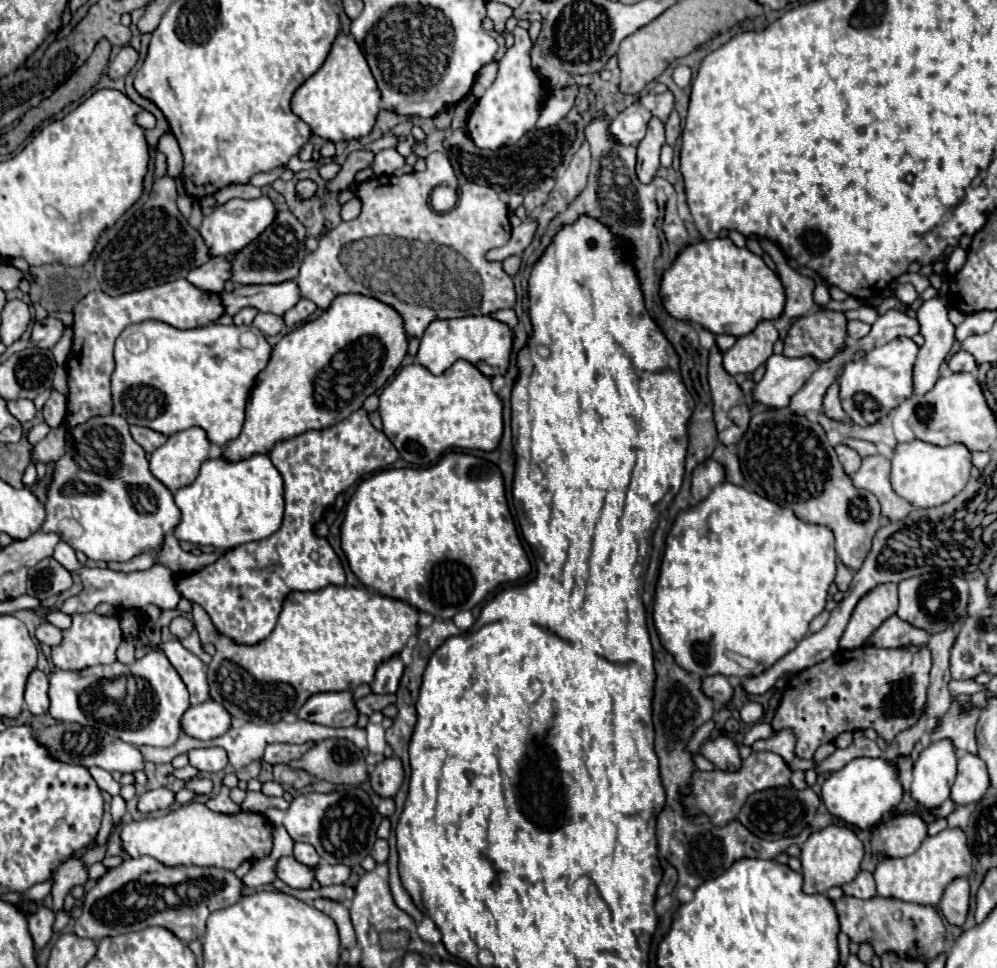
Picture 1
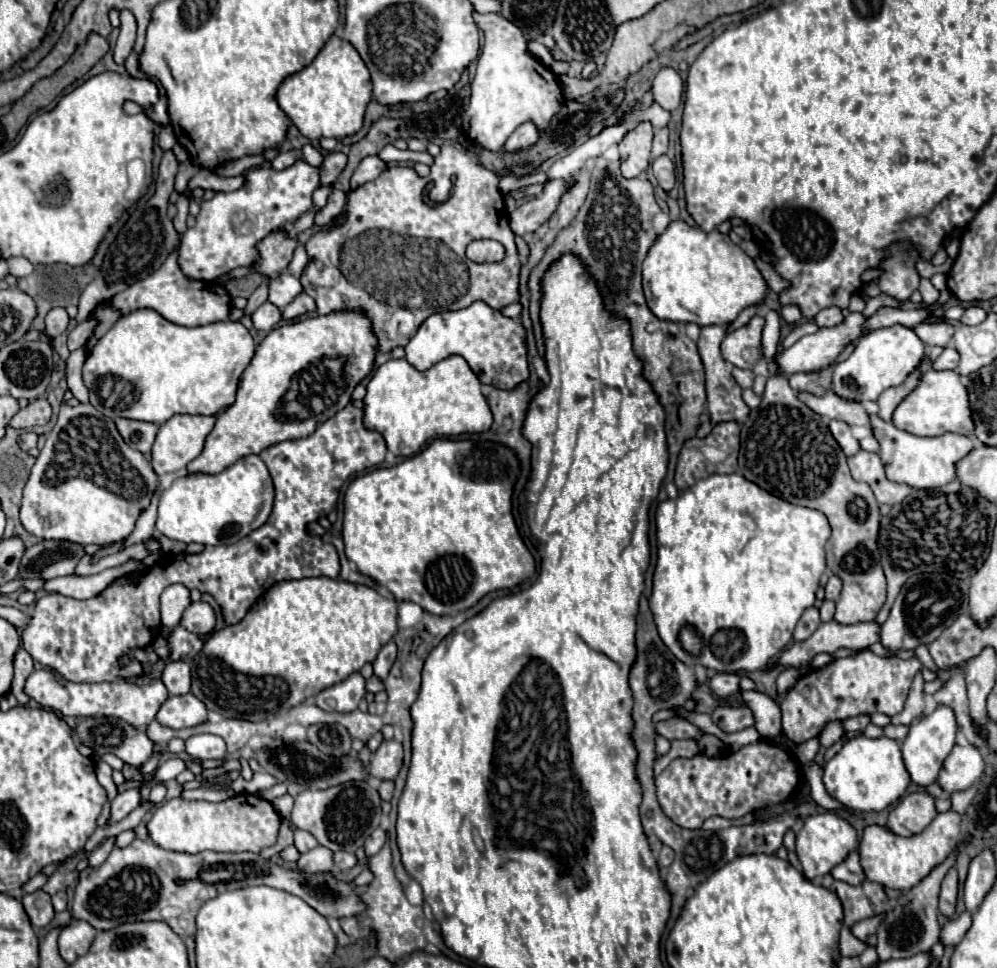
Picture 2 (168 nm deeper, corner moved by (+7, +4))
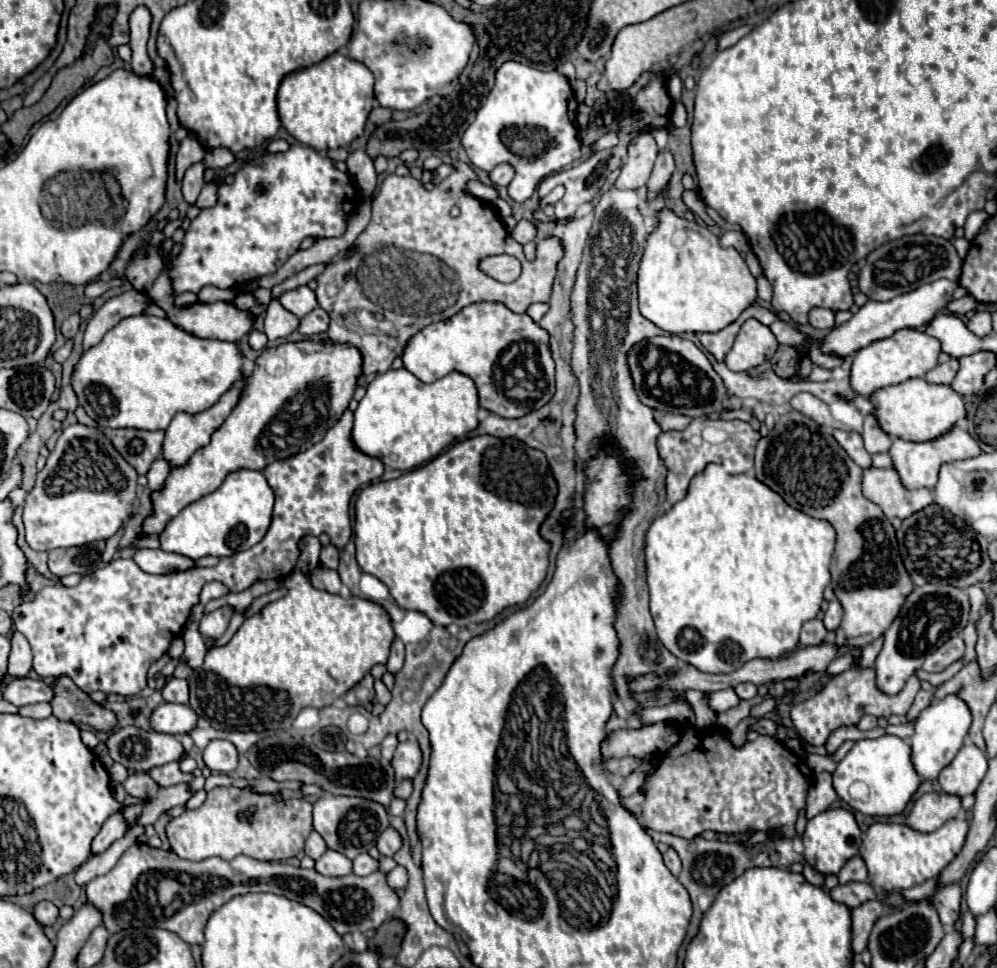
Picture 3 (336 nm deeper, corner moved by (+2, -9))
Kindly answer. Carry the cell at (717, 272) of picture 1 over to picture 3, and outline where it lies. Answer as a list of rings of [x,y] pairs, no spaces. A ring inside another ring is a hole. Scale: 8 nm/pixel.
[[[660,209],[656,215],[656,229],[648,235],[644,245],[644,255],[638,263],[638,305],[640,313],[650,319],[660,329],[680,335],[680,333],[710,333],[720,331],[726,323],[732,323],[750,303],[756,301],[756,279],[752,277],[746,261],[736,249],[720,247],[716,235],[708,227],[690,223],[678,217],[672,209]]]

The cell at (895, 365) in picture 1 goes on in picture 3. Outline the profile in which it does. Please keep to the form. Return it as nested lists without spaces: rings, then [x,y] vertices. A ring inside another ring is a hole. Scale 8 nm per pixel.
[[[898,329],[898,331],[894,331],[892,337],[872,341],[870,345],[862,347],[854,355],[850,385],[856,393],[860,393],[862,397],[868,397],[872,391],[880,389],[880,387],[898,385],[912,377],[924,377],[926,371],[930,371],[938,365],[940,351],[942,349],[940,349],[938,339],[926,335],[918,329]]]

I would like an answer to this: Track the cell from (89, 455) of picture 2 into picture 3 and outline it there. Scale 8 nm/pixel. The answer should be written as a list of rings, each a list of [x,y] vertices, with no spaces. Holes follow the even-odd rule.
[[[70,425],[58,437],[48,463],[26,497],[22,511],[26,541],[36,551],[110,539],[132,515],[138,473],[114,451],[110,437],[86,425]]]

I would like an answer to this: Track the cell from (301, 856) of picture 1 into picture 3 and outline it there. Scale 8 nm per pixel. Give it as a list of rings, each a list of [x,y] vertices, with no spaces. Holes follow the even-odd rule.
[[[312,831],[312,833],[308,835],[308,839],[306,839],[306,847],[304,847],[306,855],[310,855],[312,859],[320,859],[326,849],[328,849],[328,847],[326,847],[326,841],[320,837],[320,833]]]

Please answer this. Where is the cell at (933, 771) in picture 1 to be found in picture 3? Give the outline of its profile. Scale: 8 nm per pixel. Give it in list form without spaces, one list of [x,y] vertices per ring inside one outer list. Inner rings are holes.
[[[946,695],[944,699],[932,701],[926,709],[920,711],[920,715],[914,721],[914,733],[910,737],[912,747],[912,763],[922,779],[936,779],[938,771],[954,759],[958,753],[958,747],[962,747],[964,737],[968,735],[972,723],[972,715],[968,705],[958,695]]]

